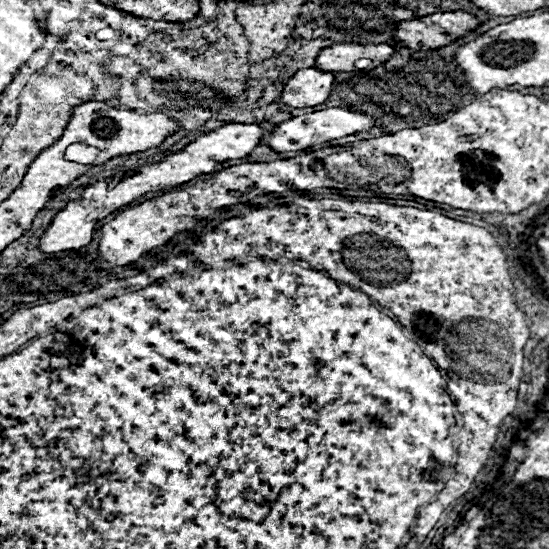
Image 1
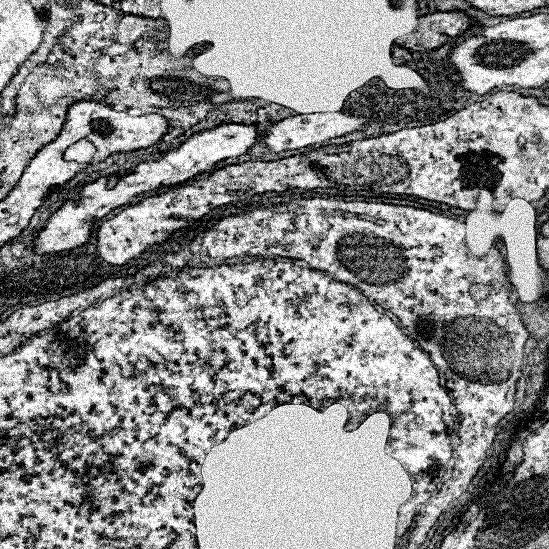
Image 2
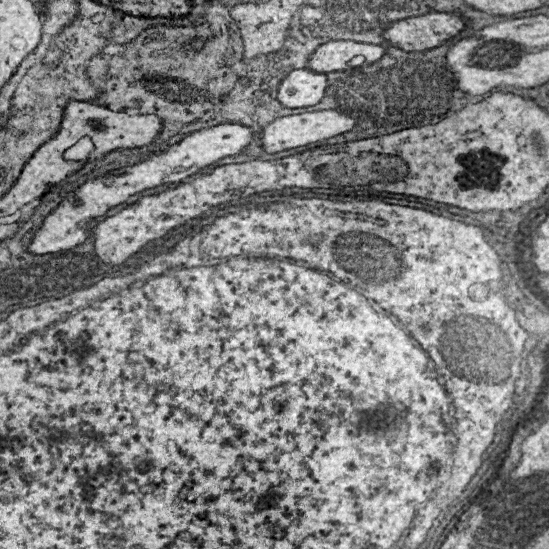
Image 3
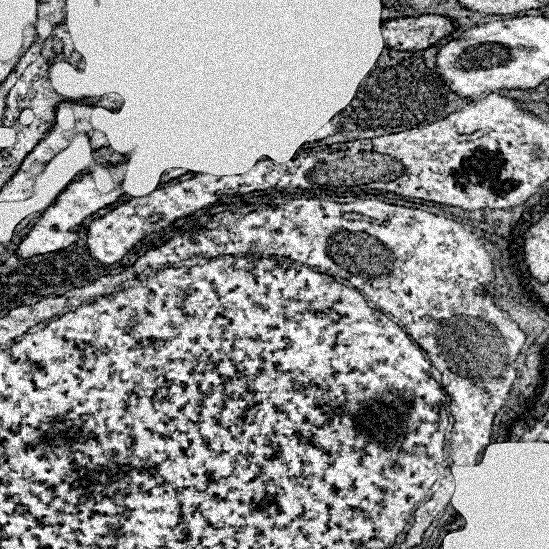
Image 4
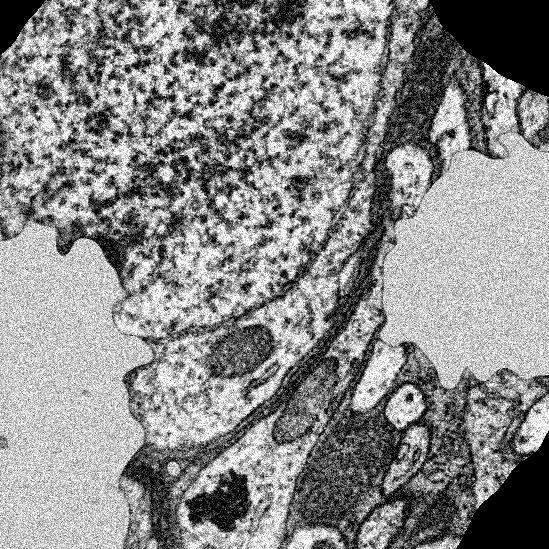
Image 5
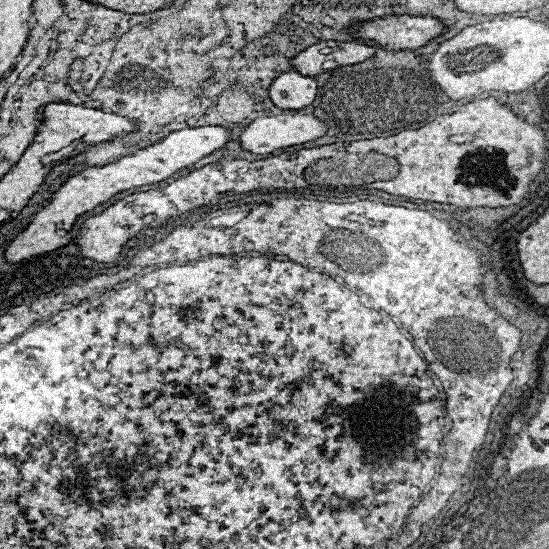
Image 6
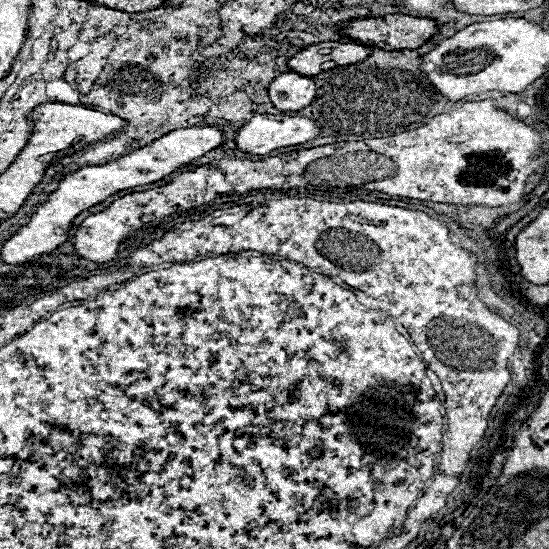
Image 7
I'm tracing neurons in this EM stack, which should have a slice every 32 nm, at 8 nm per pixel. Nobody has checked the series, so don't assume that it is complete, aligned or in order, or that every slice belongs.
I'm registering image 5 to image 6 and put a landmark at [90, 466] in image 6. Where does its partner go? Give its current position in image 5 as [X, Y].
[242, 11]

